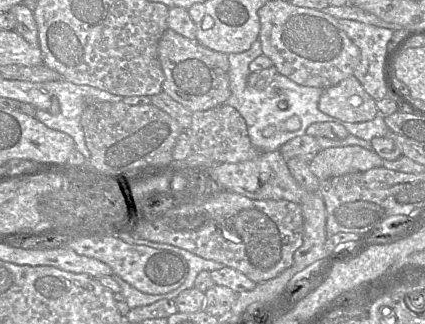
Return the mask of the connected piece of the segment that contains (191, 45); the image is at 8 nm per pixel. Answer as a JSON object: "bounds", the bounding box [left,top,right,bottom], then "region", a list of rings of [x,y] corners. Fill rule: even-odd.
{"bounds":[157,28,230,112],"region":[[[168,28],[159,39],[157,54],[164,74],[162,92],[189,112],[220,106],[230,97],[227,54],[205,48],[195,40],[184,38]]]}

